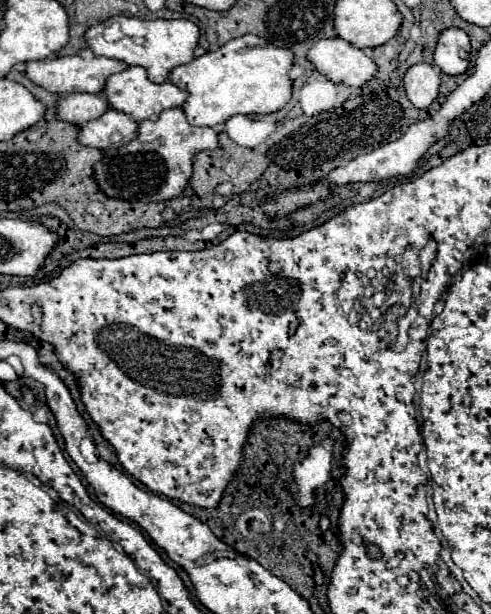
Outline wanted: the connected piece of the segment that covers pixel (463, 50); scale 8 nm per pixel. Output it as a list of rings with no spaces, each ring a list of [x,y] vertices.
[[[456,27],[442,31],[434,51],[434,63],[446,75],[466,73],[470,67],[470,37]]]

